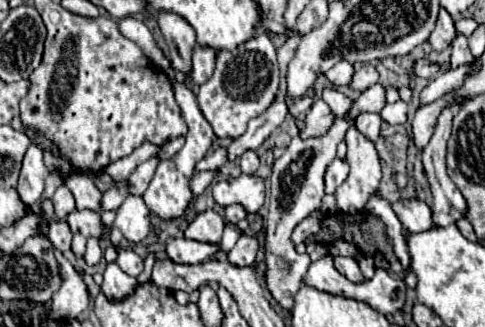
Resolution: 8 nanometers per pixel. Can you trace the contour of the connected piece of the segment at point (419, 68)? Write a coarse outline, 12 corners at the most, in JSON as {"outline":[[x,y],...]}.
{"outline":[[425,60],[413,62],[413,74],[417,78],[431,78],[439,66]]}

